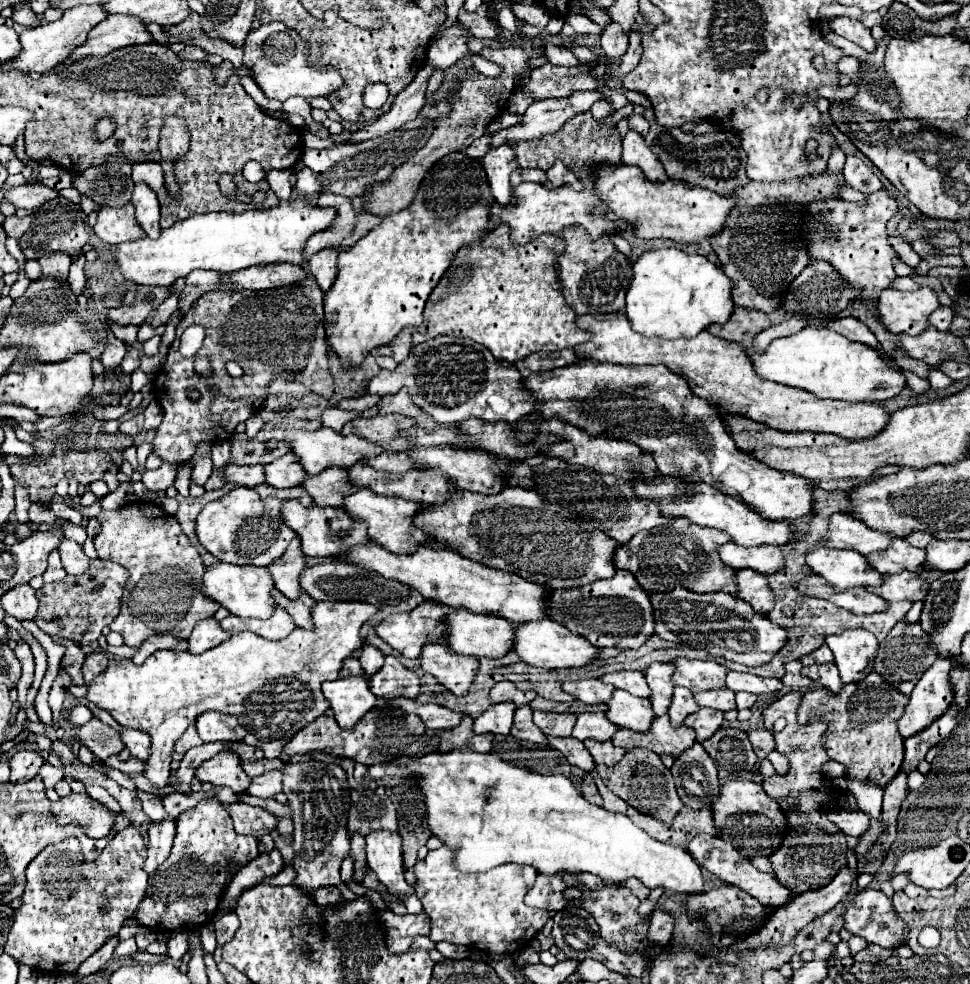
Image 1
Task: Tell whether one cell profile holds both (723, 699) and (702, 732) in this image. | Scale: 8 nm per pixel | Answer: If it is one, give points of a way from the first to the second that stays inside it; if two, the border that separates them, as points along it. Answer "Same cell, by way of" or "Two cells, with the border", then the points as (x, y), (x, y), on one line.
Two cells, with the border (701, 707), (713, 708), (714, 710), (722, 711), (724, 713)

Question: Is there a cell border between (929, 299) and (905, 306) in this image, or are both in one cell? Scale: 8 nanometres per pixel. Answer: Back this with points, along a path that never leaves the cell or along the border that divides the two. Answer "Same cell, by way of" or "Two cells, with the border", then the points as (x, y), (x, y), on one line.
Same cell, by way of (906, 312)

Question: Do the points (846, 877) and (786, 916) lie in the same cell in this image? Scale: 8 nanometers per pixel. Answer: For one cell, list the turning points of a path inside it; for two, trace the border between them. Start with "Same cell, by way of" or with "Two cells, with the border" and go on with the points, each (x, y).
Same cell, by way of (837, 882)

